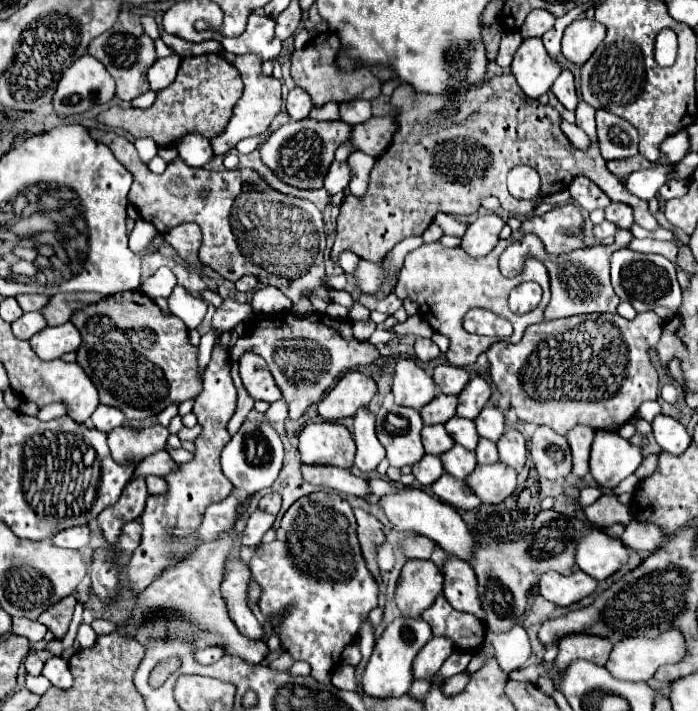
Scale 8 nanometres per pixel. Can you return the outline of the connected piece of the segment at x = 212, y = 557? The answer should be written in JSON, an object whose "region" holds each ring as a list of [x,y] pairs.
{"region":[[[232,531],[220,535],[220,539],[216,543],[202,545],[200,549],[196,549],[196,553],[190,559],[184,559],[182,563],[176,563],[176,565],[164,569],[164,573],[160,573],[138,595],[138,605],[142,611],[169,608],[184,612],[194,624],[204,625],[204,629],[208,629],[210,633],[218,633],[226,655],[240,657],[242,661],[246,661],[250,665],[258,665],[264,659],[264,655],[268,655],[266,643],[260,639],[248,639],[246,635],[242,635],[236,629],[236,625],[230,621],[230,617],[226,613],[226,605],[220,597],[220,579],[222,579],[224,563],[228,559],[230,549],[232,549]]]}

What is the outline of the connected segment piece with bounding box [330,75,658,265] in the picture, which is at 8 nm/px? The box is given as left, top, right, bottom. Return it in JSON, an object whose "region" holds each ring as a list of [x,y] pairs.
{"region":[[[502,75],[488,79],[484,85],[460,91],[460,109],[454,117],[450,119],[438,119],[434,117],[436,109],[442,109],[442,97],[434,95],[414,95],[412,87],[408,85],[398,85],[390,97],[392,105],[392,115],[396,123],[396,133],[390,143],[390,147],[376,157],[376,163],[370,171],[370,181],[368,181],[368,191],[362,197],[356,197],[348,193],[340,205],[340,215],[338,215],[338,235],[334,241],[334,247],[330,251],[330,259],[334,265],[338,265],[338,257],[342,251],[352,251],[362,259],[368,261],[380,261],[398,241],[412,237],[412,235],[422,235],[428,225],[434,221],[438,213],[452,213],[452,215],[474,215],[480,209],[480,199],[482,197],[498,197],[502,203],[502,209],[514,213],[514,215],[530,215],[536,205],[520,199],[512,199],[508,195],[506,187],[506,175],[510,169],[518,165],[528,165],[534,167],[540,173],[542,187],[540,195],[552,195],[558,191],[566,191],[568,185],[576,175],[586,175],[590,181],[594,181],[612,201],[622,201],[634,207],[634,221],[648,229],[654,231],[658,229],[658,221],[652,217],[648,211],[648,203],[634,197],[624,183],[608,171],[600,149],[596,145],[590,145],[586,151],[574,149],[568,137],[560,131],[562,117],[560,113],[550,107],[550,105],[540,105],[538,99],[530,99],[524,95],[524,91],[518,87],[516,77],[512,75]]]}

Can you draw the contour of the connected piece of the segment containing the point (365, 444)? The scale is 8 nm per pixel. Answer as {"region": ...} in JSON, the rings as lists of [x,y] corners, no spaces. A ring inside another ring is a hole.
{"region":[[[362,407],[354,415],[354,441],[358,447],[354,465],[362,473],[374,471],[386,453],[384,453],[384,447],[374,433],[374,413],[370,413],[368,407]]]}

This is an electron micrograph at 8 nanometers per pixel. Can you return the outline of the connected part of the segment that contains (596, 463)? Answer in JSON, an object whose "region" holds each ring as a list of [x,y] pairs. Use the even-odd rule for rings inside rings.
{"region":[[[596,431],[590,453],[590,473],[600,487],[614,489],[638,469],[642,457],[642,449],[630,445],[616,431]]]}

